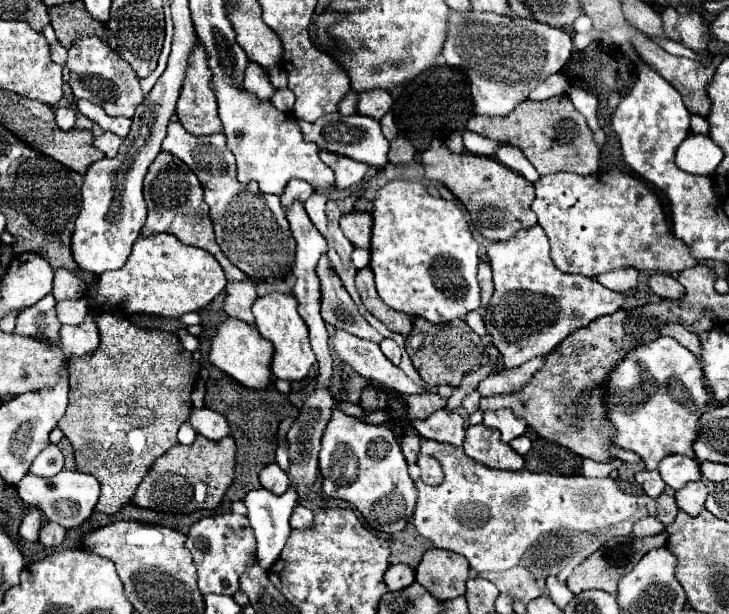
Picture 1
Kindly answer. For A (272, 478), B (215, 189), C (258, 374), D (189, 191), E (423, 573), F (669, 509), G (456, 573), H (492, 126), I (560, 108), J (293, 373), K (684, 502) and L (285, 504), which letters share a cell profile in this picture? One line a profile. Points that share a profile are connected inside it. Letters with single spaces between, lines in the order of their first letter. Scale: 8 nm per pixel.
A
B
C
D
E G
F
H I
J
K
L

